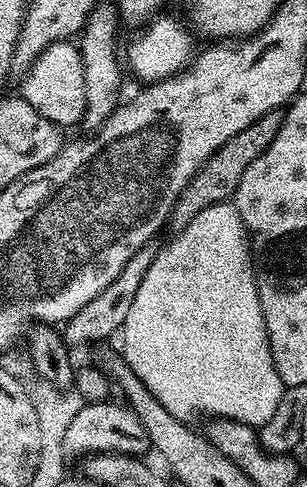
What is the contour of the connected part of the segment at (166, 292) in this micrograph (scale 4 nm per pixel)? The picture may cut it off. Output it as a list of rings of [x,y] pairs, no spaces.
[[[234,203],[214,204],[201,210],[201,214],[197,214],[197,218],[193,218],[193,222],[189,222],[189,226],[185,226],[170,238],[172,240],[164,248],[160,247],[156,251],[149,270],[145,270],[145,278],[141,278],[141,286],[137,286],[137,298],[133,298],[133,307],[129,310],[129,315],[125,317],[121,329],[121,337],[123,336],[122,358],[133,370],[133,374],[137,374],[137,378],[152,392],[153,398],[161,402],[161,405],[169,410],[169,414],[175,415],[179,420],[190,421],[190,416],[195,416],[200,412],[201,415],[207,416],[206,418],[236,420],[241,424],[262,426],[272,417],[285,385],[281,382],[281,378],[273,366],[269,334],[265,330],[265,318],[261,314],[261,302],[255,285],[255,268],[251,264],[251,242],[241,214],[235,208]]]

